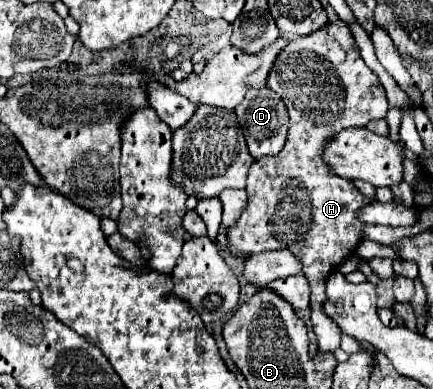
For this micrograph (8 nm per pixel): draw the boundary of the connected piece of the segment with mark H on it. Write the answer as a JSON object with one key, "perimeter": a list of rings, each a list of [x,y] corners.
{"perimeter":[[[329,22],[321,30],[309,36],[301,36],[297,40],[291,40],[285,50],[277,56],[273,70],[269,72],[267,86],[283,98],[287,112],[289,112],[289,134],[283,150],[277,156],[267,156],[261,160],[255,160],[249,178],[247,178],[247,194],[249,204],[245,212],[241,214],[239,222],[231,228],[229,236],[229,248],[239,254],[255,254],[263,250],[291,250],[303,264],[303,274],[307,274],[311,282],[311,324],[313,332],[317,334],[317,346],[321,352],[333,352],[339,348],[341,332],[339,326],[327,314],[323,314],[323,298],[325,298],[325,280],[329,274],[333,274],[341,260],[355,254],[357,244],[361,242],[361,228],[363,224],[355,220],[355,212],[365,204],[359,190],[353,186],[353,182],[347,182],[345,178],[339,178],[331,174],[331,170],[325,166],[321,158],[321,150],[325,148],[325,142],[331,140],[335,134],[349,126],[367,126],[371,120],[385,118],[389,104],[385,98],[385,90],[373,70],[367,68],[363,62],[359,48],[351,36],[351,30],[345,26],[345,22]]]}

